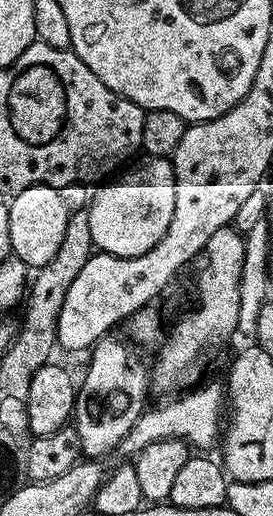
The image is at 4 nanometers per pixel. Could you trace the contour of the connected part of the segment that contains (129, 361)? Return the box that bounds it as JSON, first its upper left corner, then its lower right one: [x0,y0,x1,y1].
[74,338,150,461]

